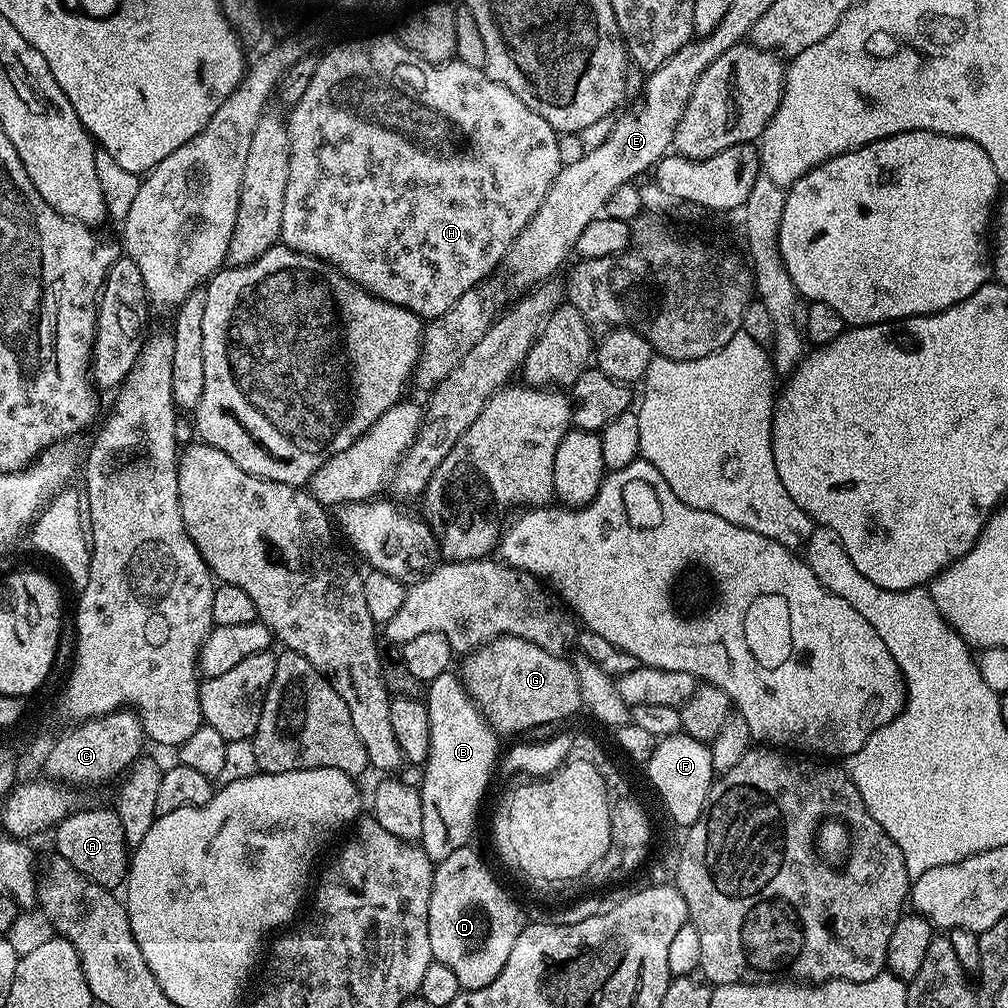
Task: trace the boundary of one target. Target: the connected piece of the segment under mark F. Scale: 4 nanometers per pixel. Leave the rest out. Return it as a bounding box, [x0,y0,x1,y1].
[646,734,714,826]

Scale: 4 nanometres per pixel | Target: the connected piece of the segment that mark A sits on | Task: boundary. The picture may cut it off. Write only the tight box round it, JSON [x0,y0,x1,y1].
[54,807,130,890]

